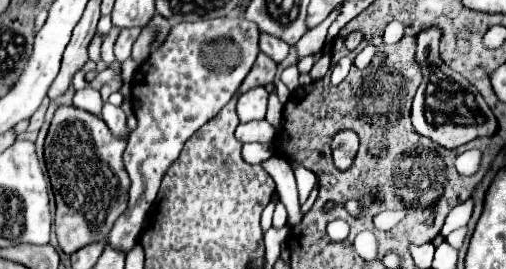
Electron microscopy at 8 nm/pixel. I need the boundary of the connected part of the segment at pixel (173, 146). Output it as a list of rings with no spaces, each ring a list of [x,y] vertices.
[[[243,17],[179,23],[171,29],[163,47],[139,67],[131,83],[137,129],[129,135],[123,153],[123,163],[131,177],[129,207],[109,233],[107,243],[111,247],[123,253],[133,249],[163,175],[179,157],[185,141],[211,121],[235,95],[259,53],[257,39],[259,27]]]

